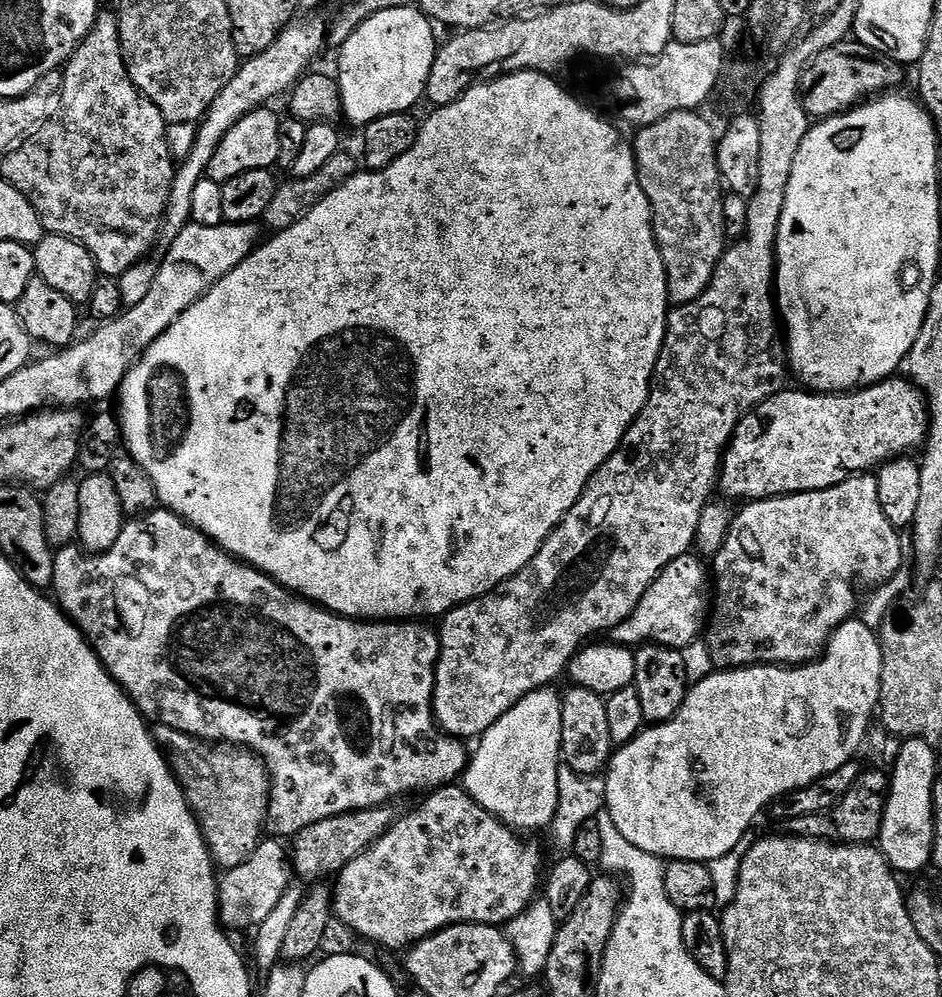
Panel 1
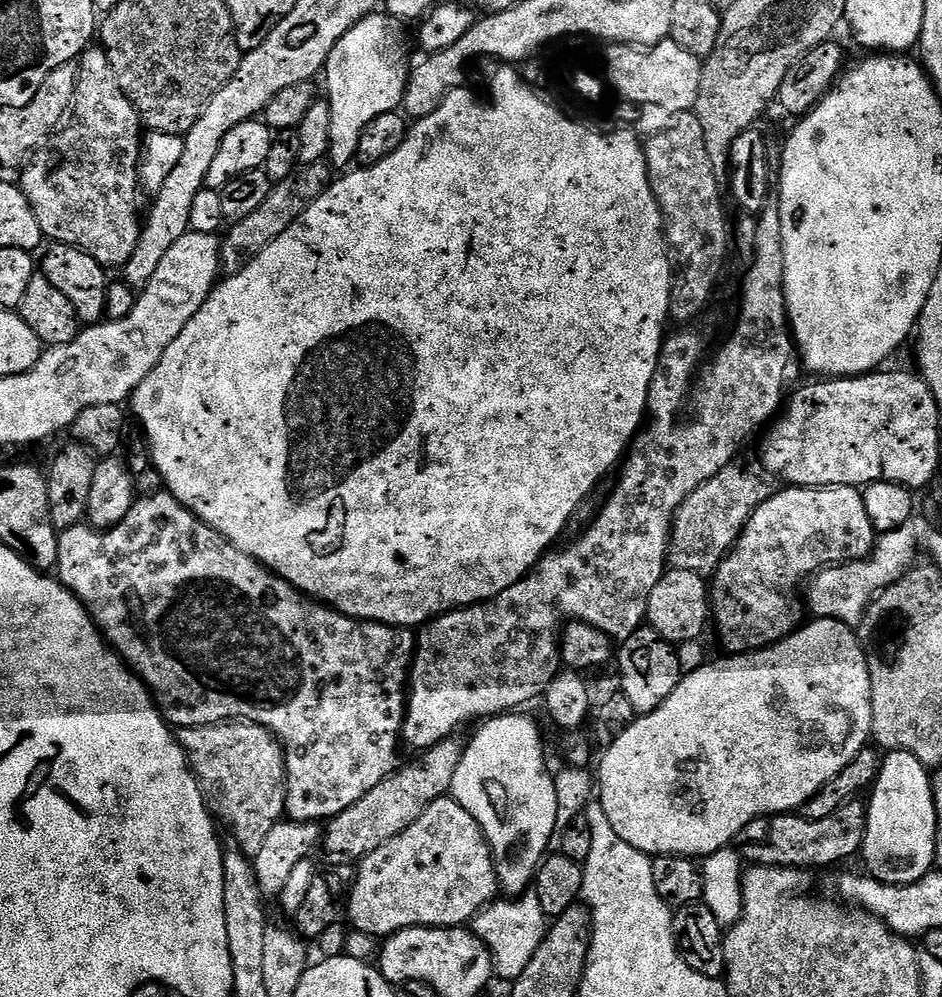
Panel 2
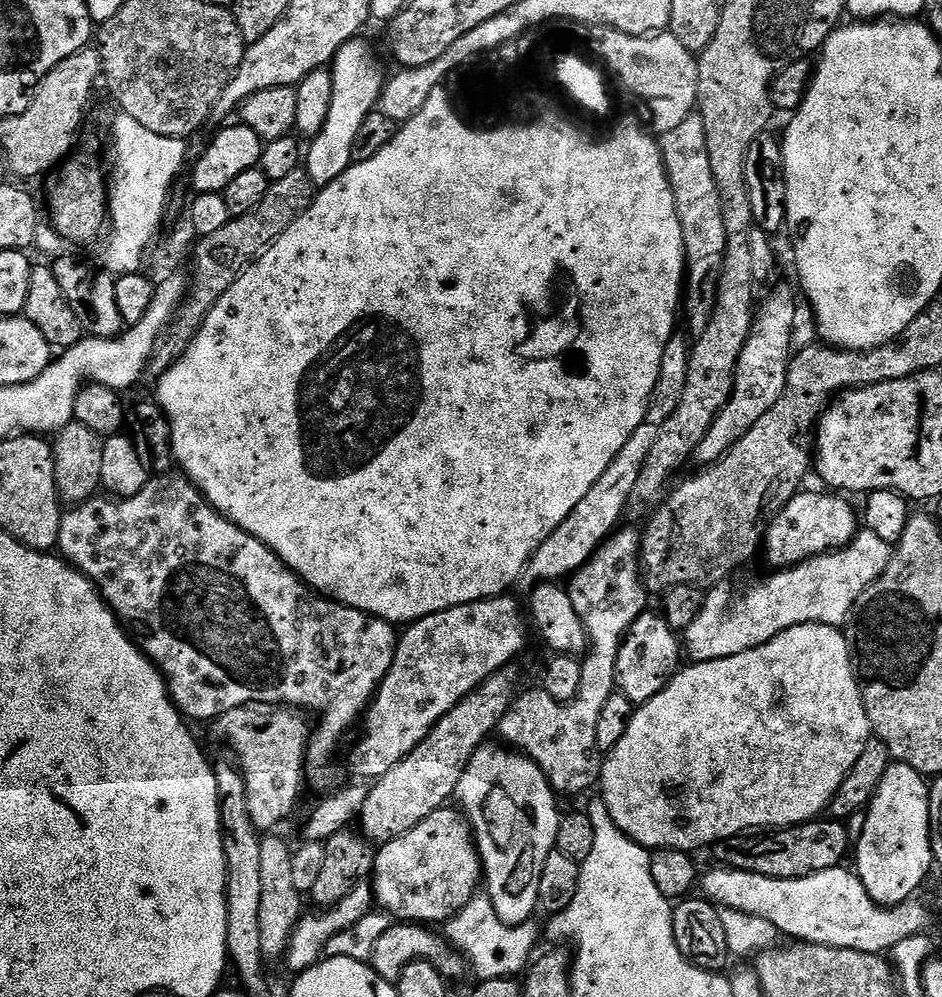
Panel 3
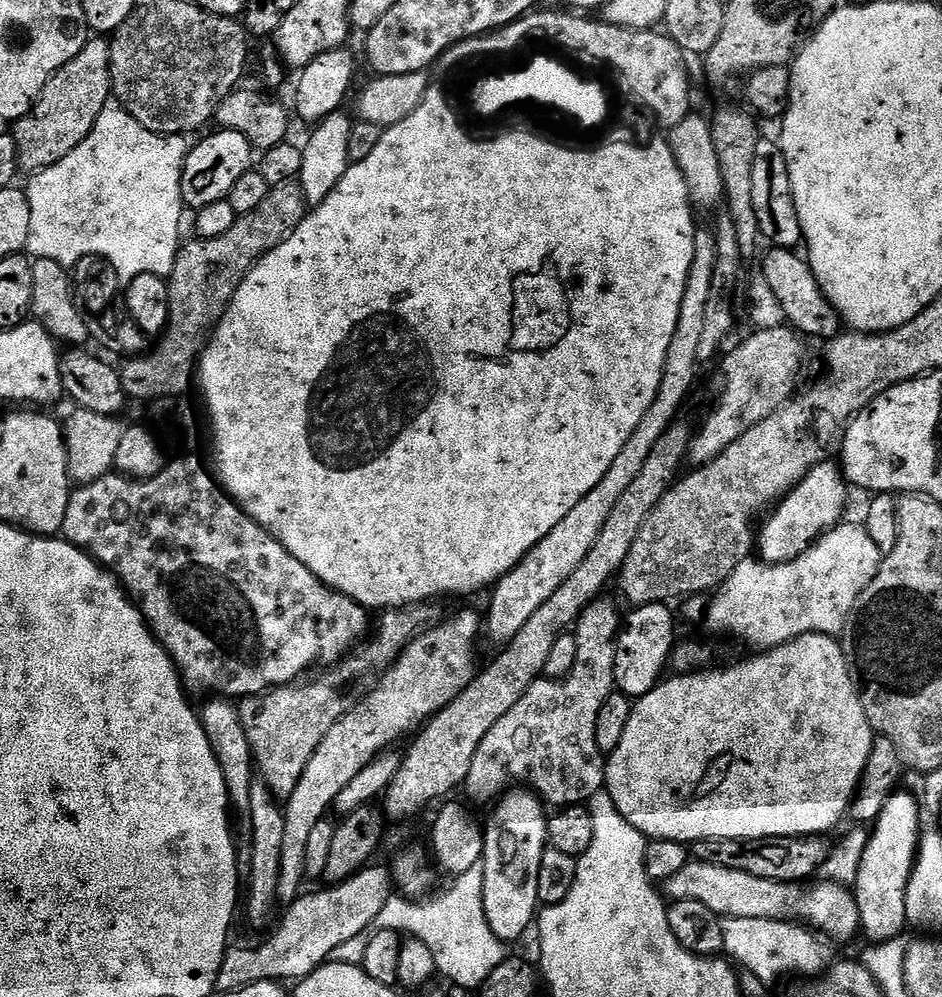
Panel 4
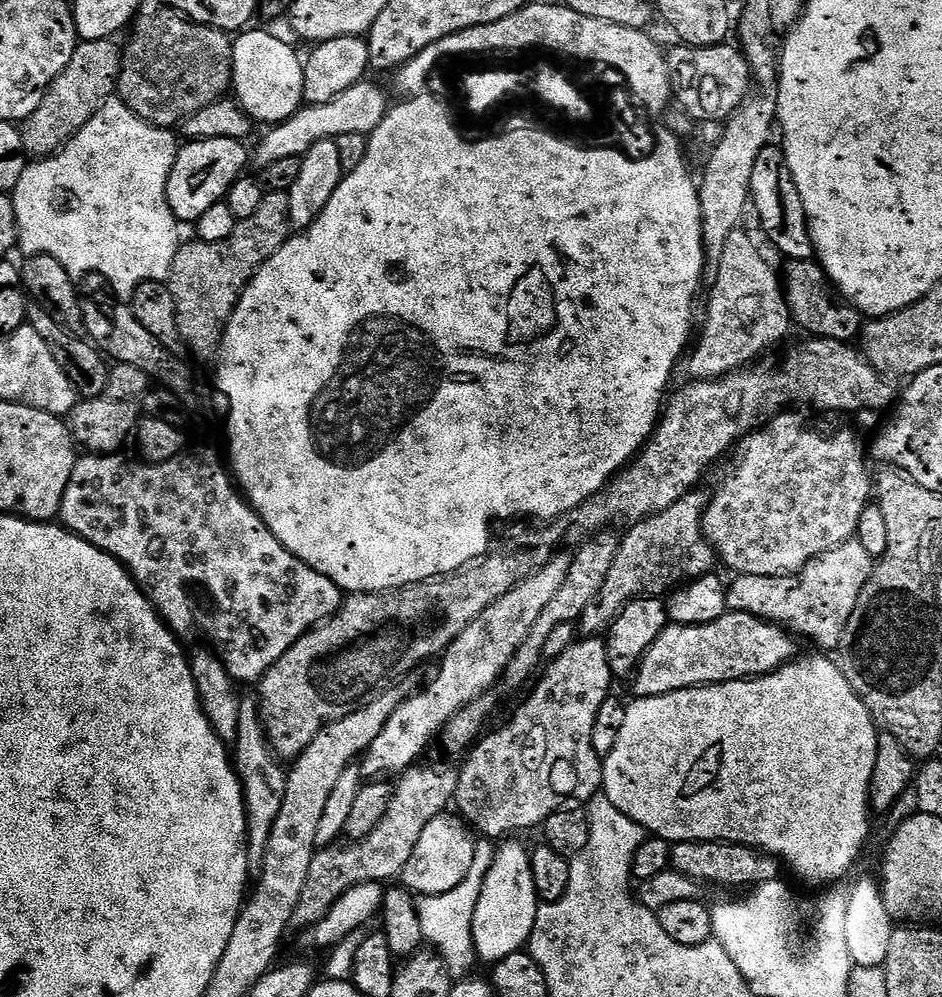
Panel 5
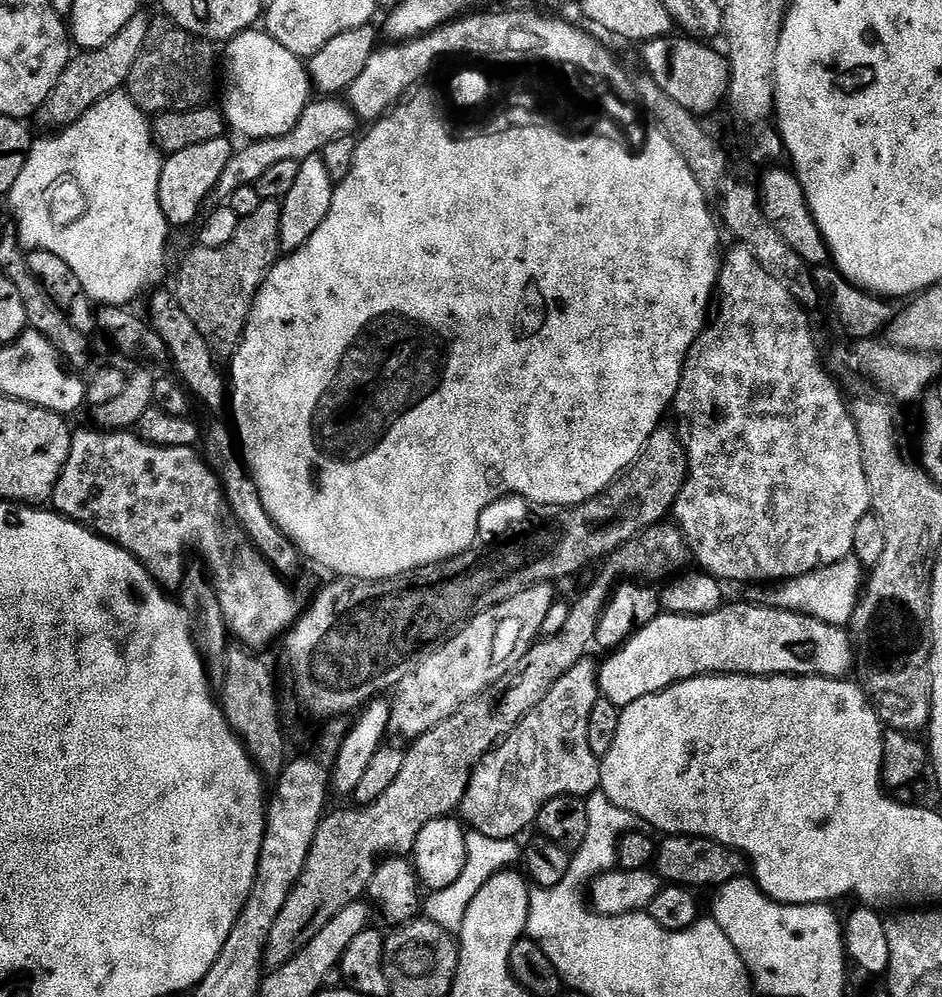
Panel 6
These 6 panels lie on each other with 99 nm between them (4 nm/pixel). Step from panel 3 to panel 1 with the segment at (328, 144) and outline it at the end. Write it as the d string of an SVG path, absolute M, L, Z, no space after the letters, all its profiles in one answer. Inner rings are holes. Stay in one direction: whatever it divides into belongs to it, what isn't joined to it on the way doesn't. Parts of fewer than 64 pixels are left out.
M419 7L386 9L376 12L351 34L346 44L338 50L340 56L340 107L343 119L352 124L367 126L386 115L411 113L419 100L425 99L430 82L430 70L434 70L434 58L438 51L437 29L427 14Z

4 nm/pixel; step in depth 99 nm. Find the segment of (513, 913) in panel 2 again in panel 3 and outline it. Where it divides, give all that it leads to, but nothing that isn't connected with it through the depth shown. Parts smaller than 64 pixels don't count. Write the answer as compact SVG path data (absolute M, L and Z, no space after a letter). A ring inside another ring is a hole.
M480 890L466 902L466 906L462 906L462 910L458 910L456 916L453 916L451 920L443 925L442 932L454 945L456 951L464 957L470 972L476 975L475 979L482 981L493 980L494 978L516 978L527 969L534 953L537 951L535 948L540 936L542 940L541 929L539 932L534 925L535 923L532 922L525 924L507 924L502 922L502 918L498 918L498 914L494 910L494 904L490 902L487 891Z

